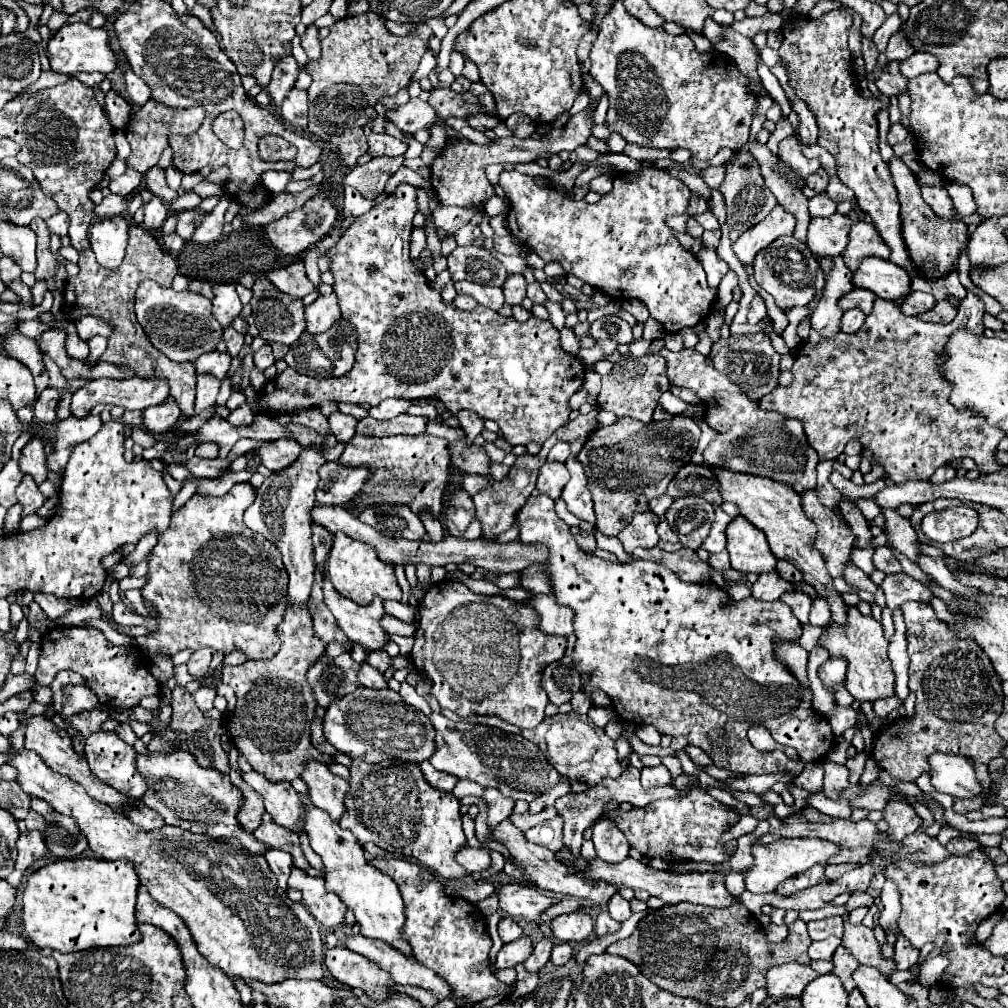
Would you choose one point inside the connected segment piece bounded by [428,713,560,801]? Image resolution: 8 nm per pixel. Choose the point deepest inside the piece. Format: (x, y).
(488, 755)

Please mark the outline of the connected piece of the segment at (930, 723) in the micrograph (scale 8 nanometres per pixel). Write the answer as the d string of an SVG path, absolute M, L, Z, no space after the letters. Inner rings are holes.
M906 601L902 611L908 629L908 687L916 693L916 715L888 723L878 731L872 759L900 781L916 781L922 773L928 773L928 755L964 753L974 757L978 777L986 779L990 759L1004 749L1004 741L994 731L994 721L1000 717L1004 701L1000 677L978 643L972 643L972 639L958 641L928 603Z

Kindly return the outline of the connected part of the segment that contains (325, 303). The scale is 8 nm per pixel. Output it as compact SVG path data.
M336 293L318 297L312 305L306 307L306 331L310 333L324 333L334 325L334 321L340 319L340 307Z

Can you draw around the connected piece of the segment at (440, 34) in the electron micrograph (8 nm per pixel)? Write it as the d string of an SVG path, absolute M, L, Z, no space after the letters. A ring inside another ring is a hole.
M443 14L428 19L425 23L432 29L433 34L435 34L440 40L442 40L448 32L448 27L445 25L445 17Z

